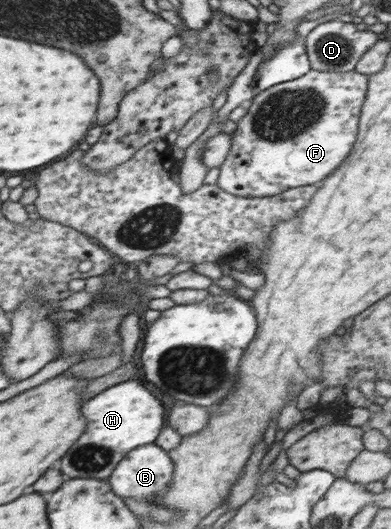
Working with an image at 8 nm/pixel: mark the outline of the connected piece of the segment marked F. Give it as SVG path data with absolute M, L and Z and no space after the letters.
M309 69L306 74L270 85L254 94L246 114L230 134L231 145L218 166L217 185L228 194L240 198L266 198L306 184L314 184L334 172L348 156L354 138L360 106L367 89L367 75L348 72L320 72Z

